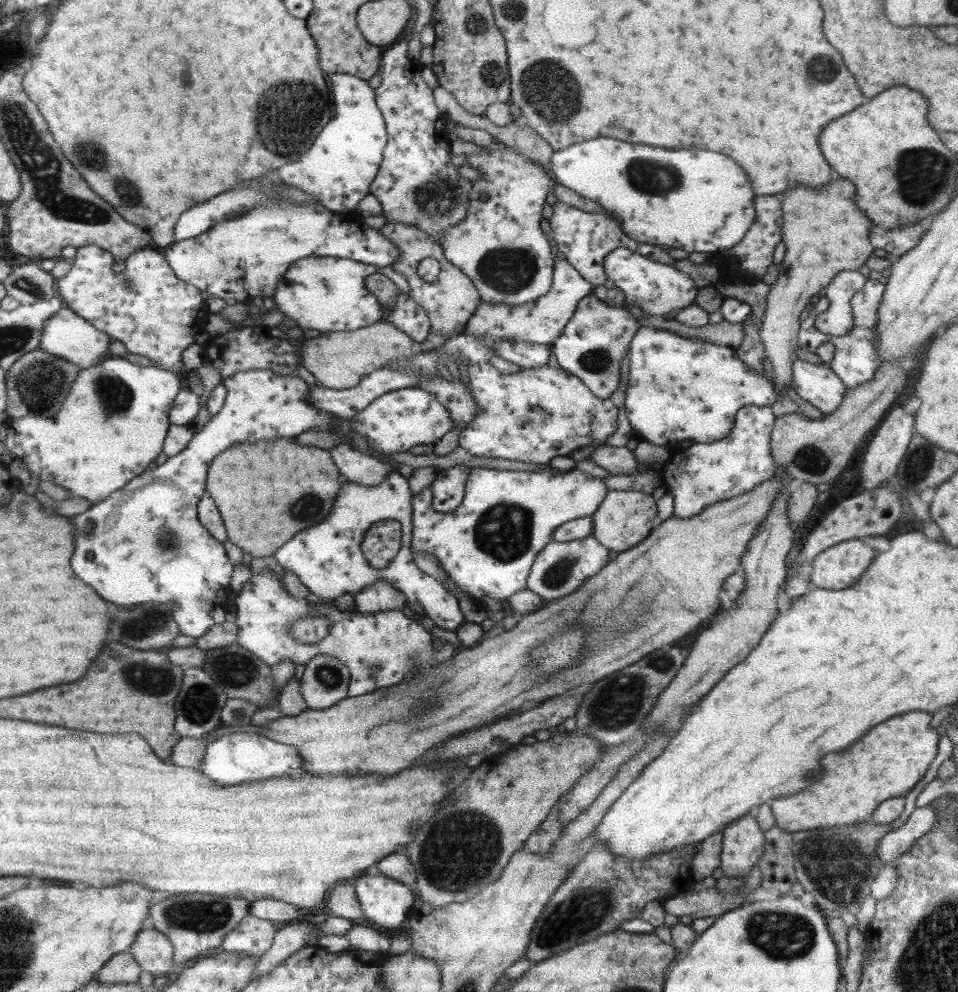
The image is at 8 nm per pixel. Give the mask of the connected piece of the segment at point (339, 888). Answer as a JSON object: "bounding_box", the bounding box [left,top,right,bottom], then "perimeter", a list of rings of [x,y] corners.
{"bounding_box":[328,881,365,922],"perimeter":[[[351,881],[339,882],[331,888],[329,893],[328,908],[335,916],[342,916],[342,918],[347,918],[353,922],[358,918],[365,917]]]}

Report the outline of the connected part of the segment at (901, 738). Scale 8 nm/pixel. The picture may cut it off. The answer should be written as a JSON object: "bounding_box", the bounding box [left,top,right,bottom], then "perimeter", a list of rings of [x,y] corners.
{"bounding_box":[771,712,942,834],"perimeter":[[[908,712],[908,714],[890,718],[888,722],[882,722],[878,726],[874,726],[860,740],[852,742],[852,746],[848,746],[848,750],[826,754],[820,762],[822,780],[818,784],[808,786],[808,790],[800,790],[798,794],[772,800],[771,810],[775,818],[775,824],[782,830],[792,834],[820,827],[854,824],[854,822],[872,818],[876,806],[887,798],[902,797],[908,794],[924,778],[938,752],[937,746],[942,730],[933,724],[932,719],[932,713]]]}

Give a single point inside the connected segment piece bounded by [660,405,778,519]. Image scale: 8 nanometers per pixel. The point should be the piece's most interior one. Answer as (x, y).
(705, 473)

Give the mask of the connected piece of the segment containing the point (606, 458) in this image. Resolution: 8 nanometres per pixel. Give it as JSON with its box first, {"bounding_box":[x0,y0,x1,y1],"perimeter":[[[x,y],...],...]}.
{"bounding_box":[588,444,639,475],"perimeter":[[[607,444],[596,448],[588,459],[611,474],[631,475],[637,471],[639,464],[637,453],[626,446],[614,447]]]}

